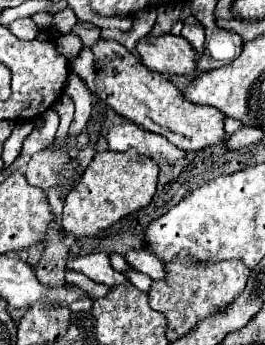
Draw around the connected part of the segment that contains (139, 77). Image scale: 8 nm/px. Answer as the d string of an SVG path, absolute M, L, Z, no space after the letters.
M98 39L92 47L82 47L78 57L72 61L72 73L84 79L86 87L118 115L132 123L166 137L172 145L182 151L196 151L208 145L224 141L224 113L214 107L194 105L182 97L178 87L164 79L160 73L144 67L118 41Z

